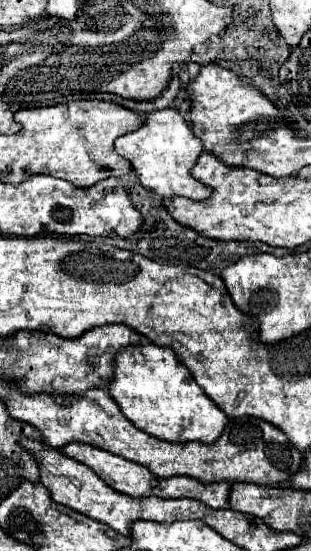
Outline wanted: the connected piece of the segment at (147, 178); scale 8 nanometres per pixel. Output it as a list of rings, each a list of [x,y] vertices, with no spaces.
[[[173,108],[147,114],[147,120],[139,130],[115,140],[115,152],[131,162],[139,182],[161,198],[169,200],[181,196],[189,200],[207,200],[213,194],[213,188],[205,186],[191,174],[197,158],[203,152],[203,142],[193,134],[183,116]]]

